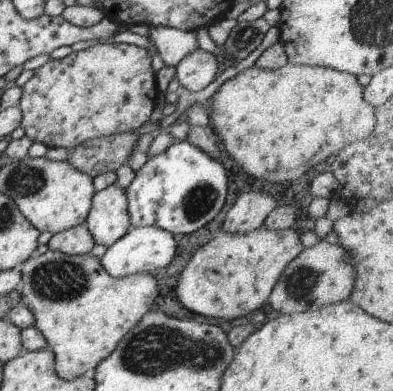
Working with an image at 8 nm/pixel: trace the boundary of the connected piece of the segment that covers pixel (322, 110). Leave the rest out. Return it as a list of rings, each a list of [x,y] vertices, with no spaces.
[[[286,63],[277,69],[261,69],[261,68],[249,68],[244,70],[243,73],[234,75],[233,78],[225,81],[215,94],[213,94],[208,100],[212,101],[212,106],[207,109],[210,127],[214,130],[222,151],[227,156],[231,156],[234,162],[242,168],[242,170],[253,178],[262,179],[263,188],[267,188],[268,184],[290,182],[296,180],[299,176],[302,176],[305,172],[308,172],[315,164],[324,162],[330,154],[342,150],[344,146],[352,144],[352,142],[358,142],[358,140],[364,140],[366,136],[372,132],[372,128],[375,127],[374,120],[374,108],[364,102],[363,99],[364,87],[358,83],[356,76],[348,74],[344,71],[337,71],[328,67],[308,66],[308,65],[291,65]]]

